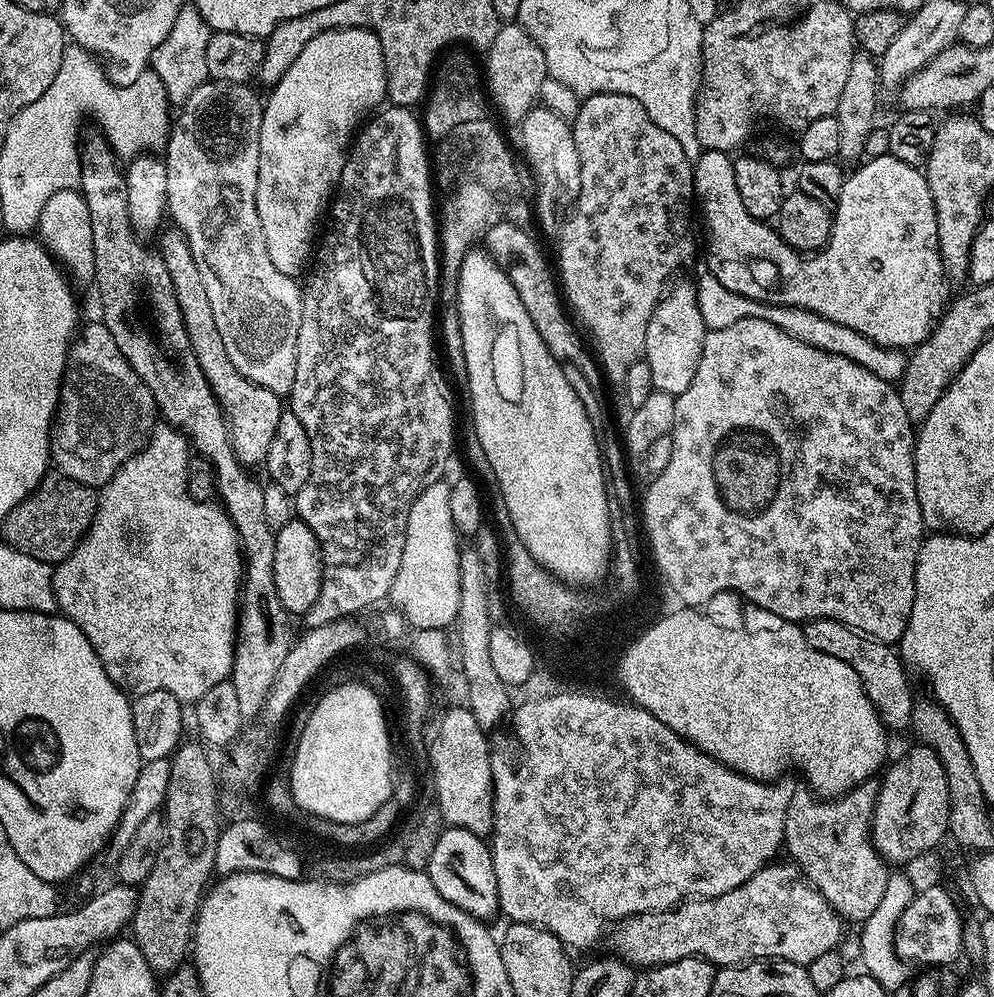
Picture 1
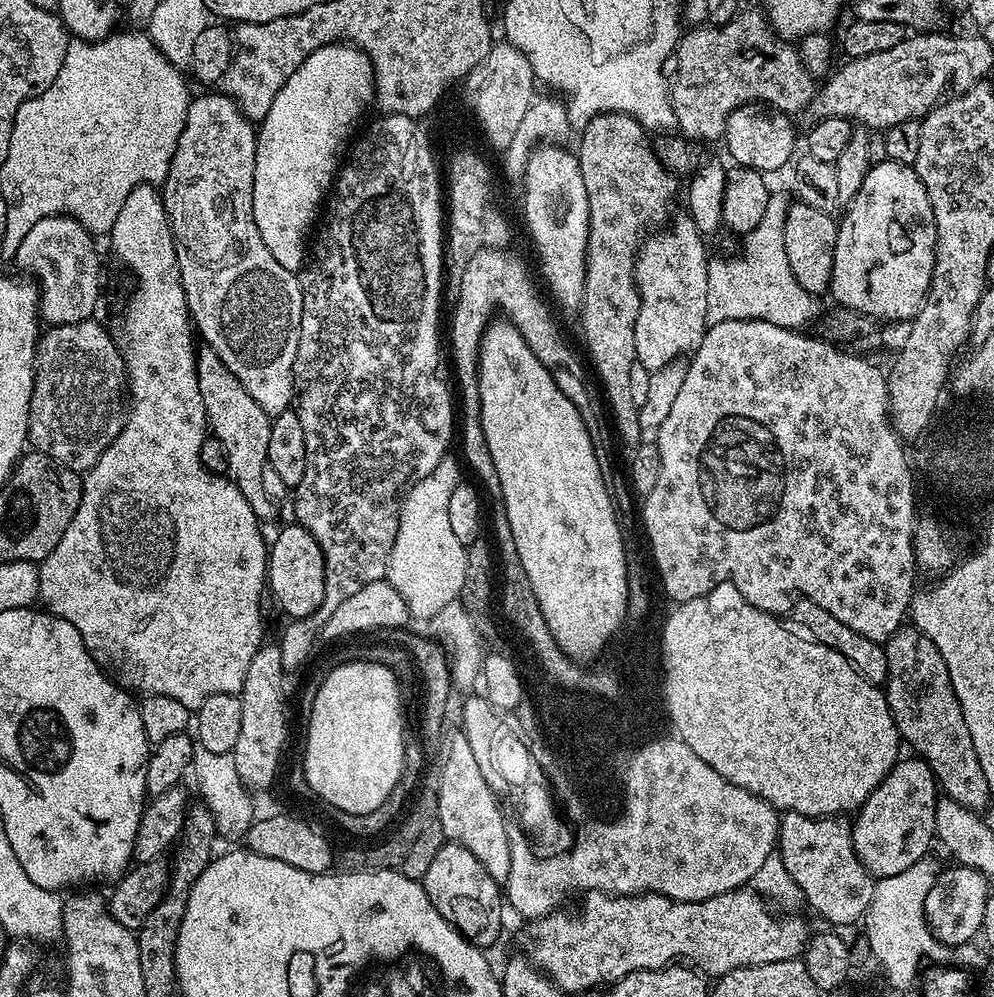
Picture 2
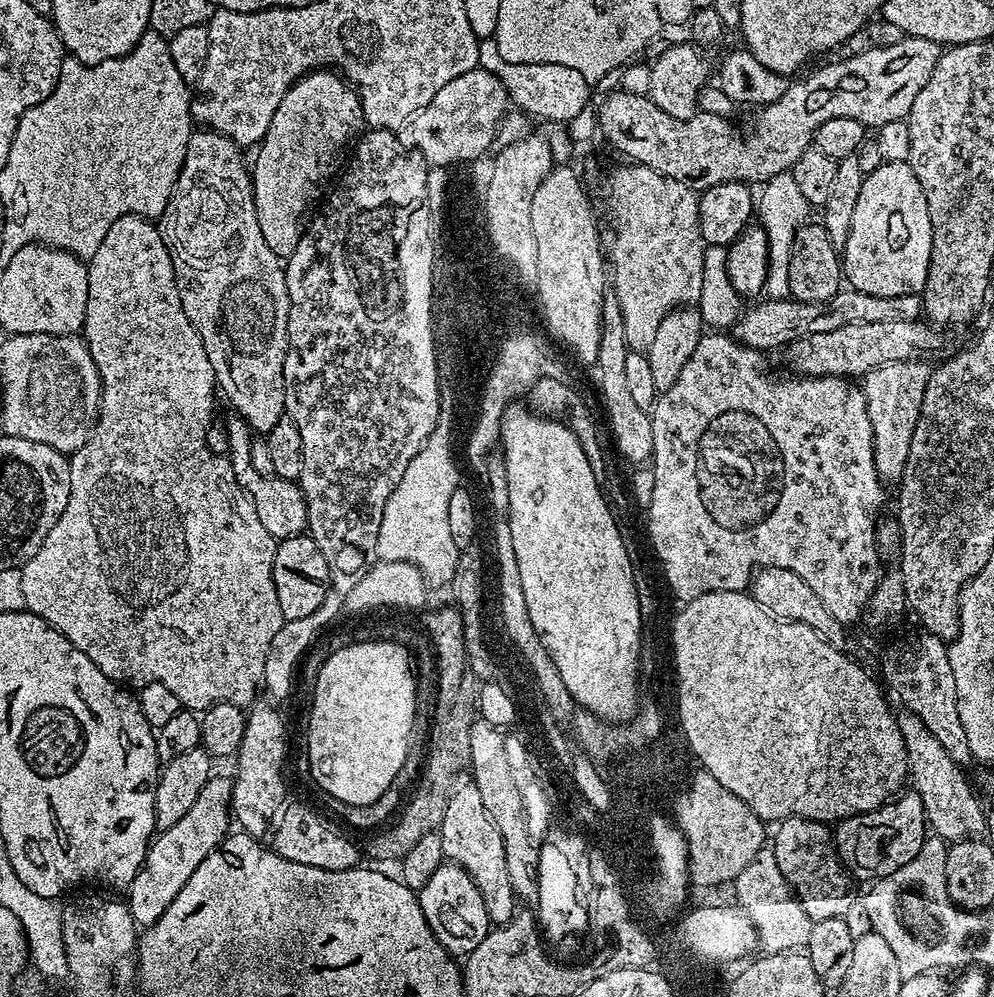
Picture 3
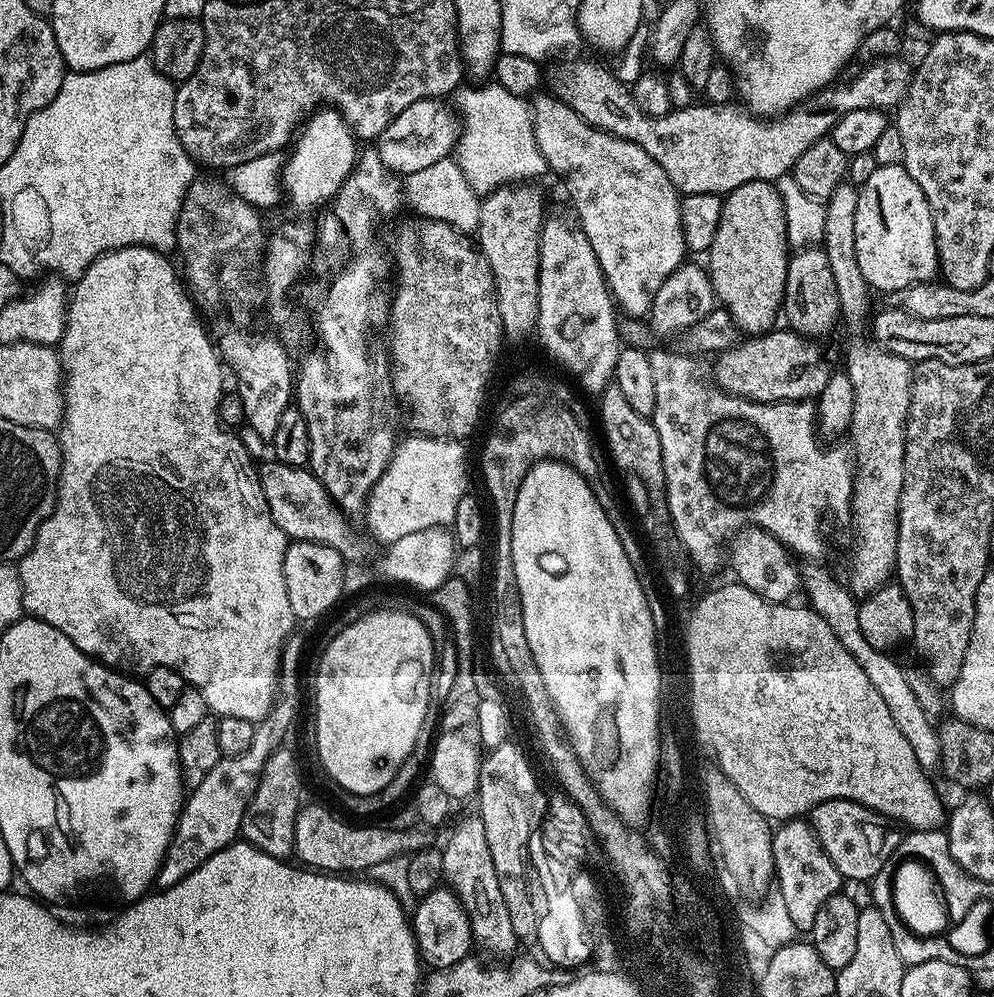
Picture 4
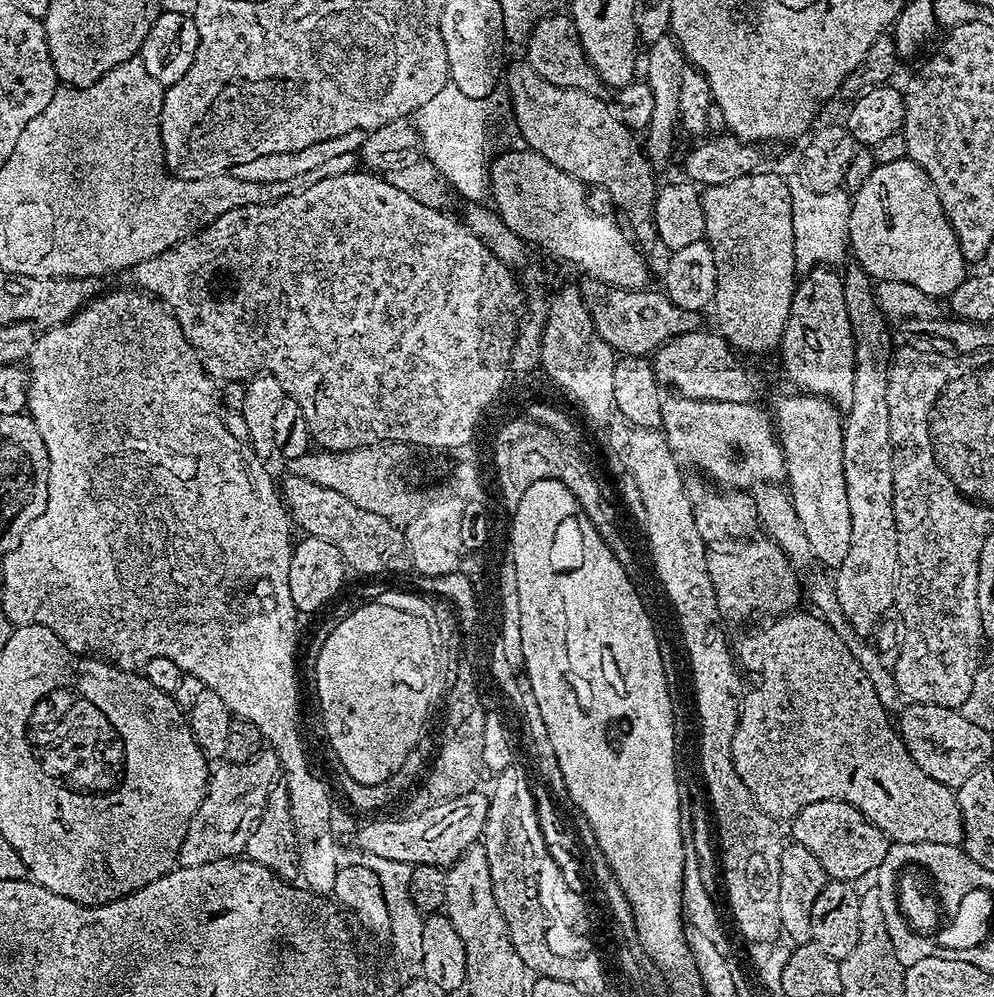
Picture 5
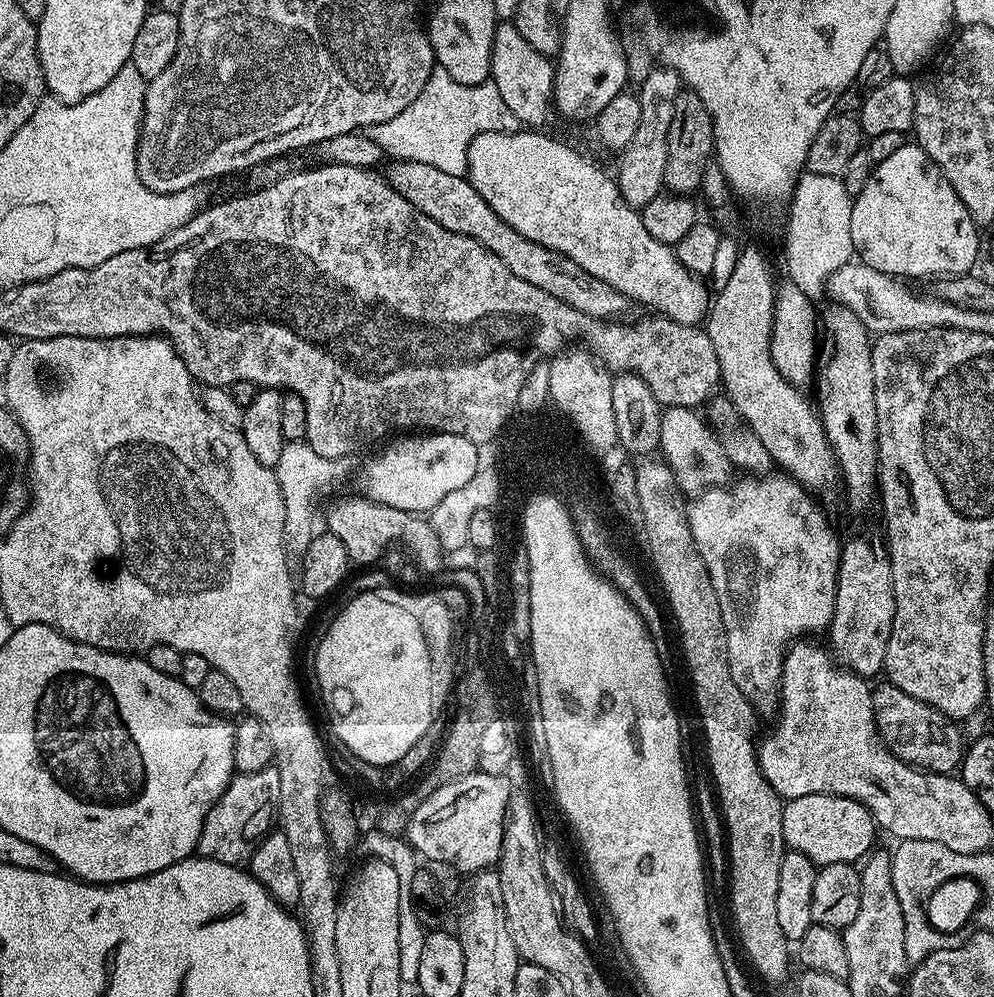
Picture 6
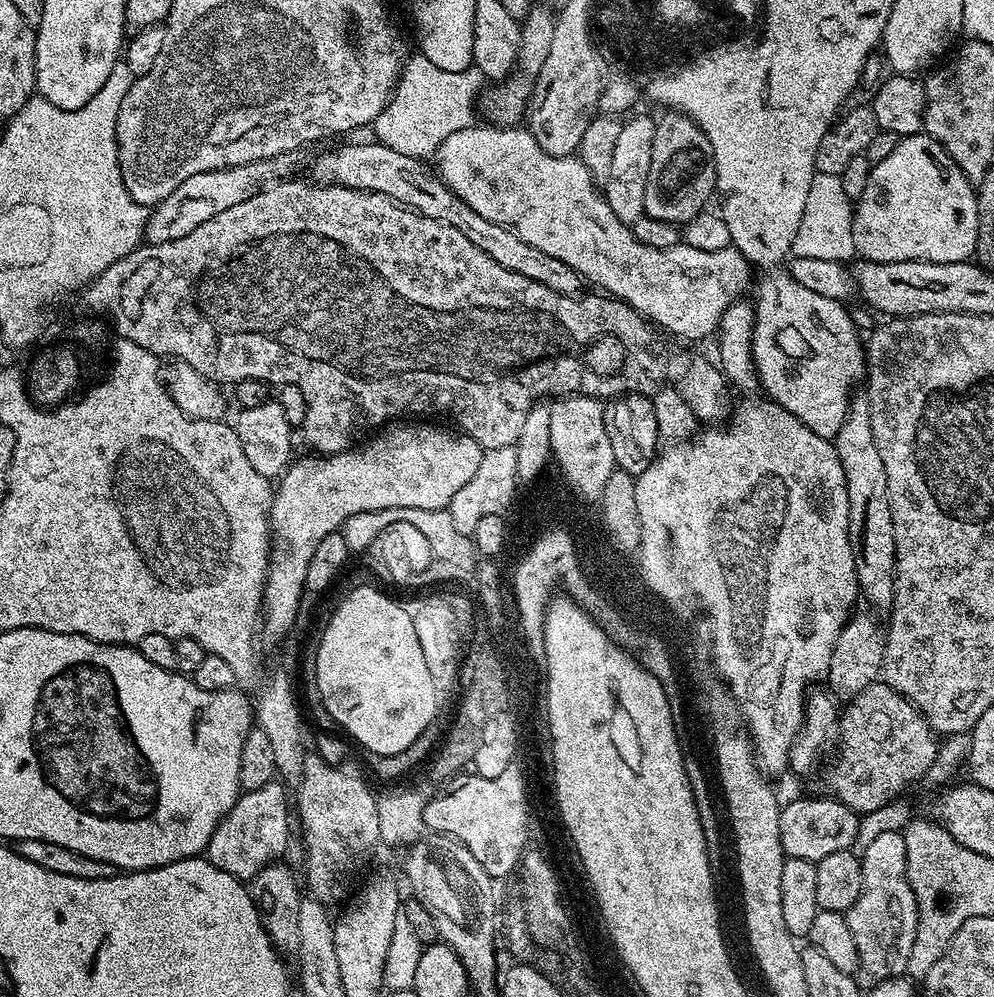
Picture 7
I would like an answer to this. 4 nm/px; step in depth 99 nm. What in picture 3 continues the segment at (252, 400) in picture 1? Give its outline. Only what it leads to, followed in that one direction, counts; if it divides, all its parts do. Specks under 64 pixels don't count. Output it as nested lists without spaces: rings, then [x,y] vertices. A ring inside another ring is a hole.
[[[232,414],[227,417],[229,432],[229,450],[227,457],[234,466],[234,474],[240,487],[248,493],[248,497],[254,502],[254,510],[258,510],[258,519],[262,526],[271,534],[277,542],[299,536],[308,526],[308,506],[304,500],[304,492],[300,489],[299,483],[294,480],[284,480],[275,474],[263,476],[254,470],[250,462],[250,446],[254,439],[254,433],[247,421],[239,414]]]

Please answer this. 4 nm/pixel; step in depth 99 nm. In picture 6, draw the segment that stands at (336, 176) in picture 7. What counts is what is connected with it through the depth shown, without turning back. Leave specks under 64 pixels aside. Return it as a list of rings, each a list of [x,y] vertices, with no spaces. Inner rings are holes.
[[[392,160],[389,163],[386,179],[395,192],[402,194],[406,202],[410,202],[418,211],[425,212],[438,226],[446,226],[446,230],[454,230],[458,234],[466,234],[466,238],[474,238],[490,254],[494,254],[510,270],[510,274],[518,274],[522,282],[530,282],[530,286],[538,286],[538,290],[546,290],[554,298],[566,302],[574,310],[591,316],[593,320],[605,322],[615,321],[630,307],[627,296],[622,295],[614,286],[602,282],[602,278],[594,278],[594,274],[586,274],[578,262],[570,262],[562,254],[550,250],[546,246],[538,246],[538,242],[530,242],[514,226],[502,222],[494,210],[474,190],[474,186],[464,176],[445,174],[435,166],[426,166],[426,162],[413,160]]]

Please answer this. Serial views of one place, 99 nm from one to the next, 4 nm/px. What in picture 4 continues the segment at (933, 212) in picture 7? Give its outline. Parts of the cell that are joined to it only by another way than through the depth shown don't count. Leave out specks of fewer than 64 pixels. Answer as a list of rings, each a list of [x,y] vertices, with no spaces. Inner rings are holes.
[[[904,164],[877,166],[874,174],[870,174],[870,178],[866,178],[866,182],[859,185],[854,214],[854,250],[858,256],[858,270],[862,270],[862,278],[866,278],[869,289],[876,291],[877,288],[881,294],[897,292],[937,279],[940,259],[936,256],[932,211],[926,202],[926,194],[922,194],[918,182],[910,178]]]

